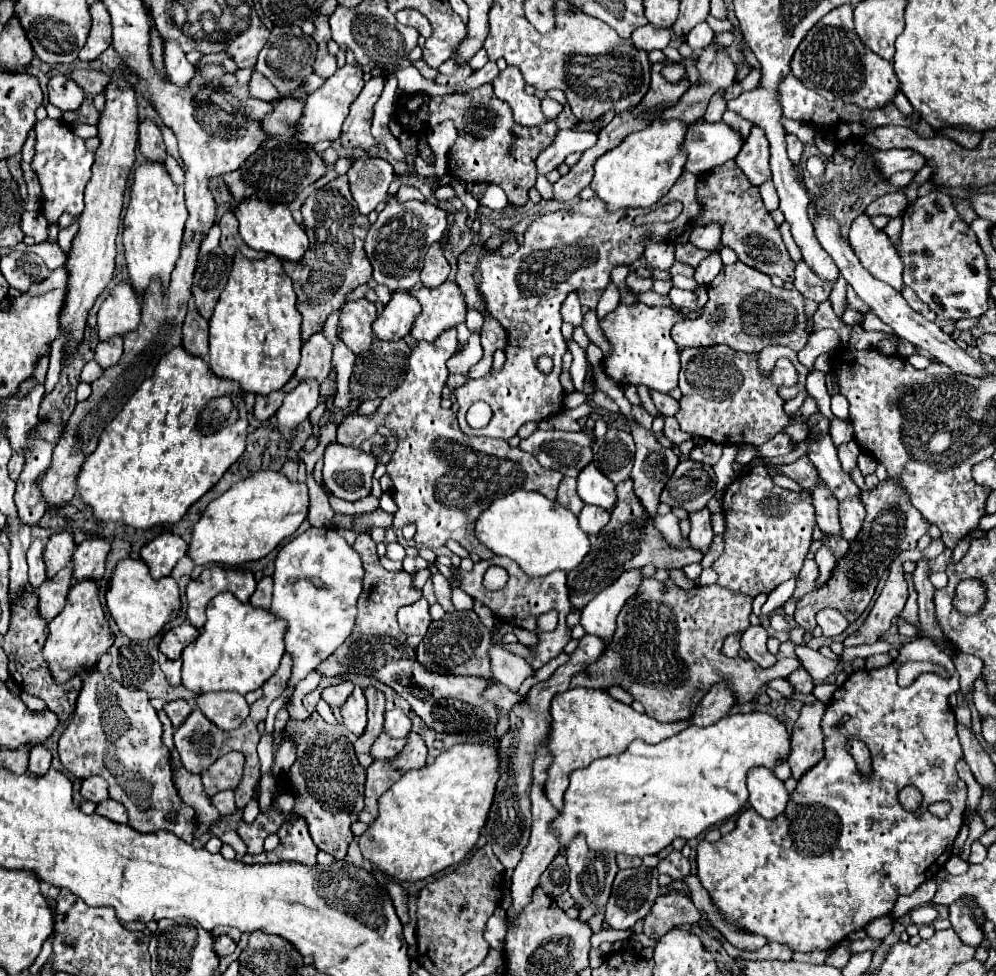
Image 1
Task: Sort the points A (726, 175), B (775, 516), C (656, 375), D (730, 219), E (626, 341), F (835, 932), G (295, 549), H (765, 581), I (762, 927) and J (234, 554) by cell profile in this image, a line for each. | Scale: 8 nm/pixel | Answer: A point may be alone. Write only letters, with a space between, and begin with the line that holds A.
A D
B H
C E
F I
G
J

